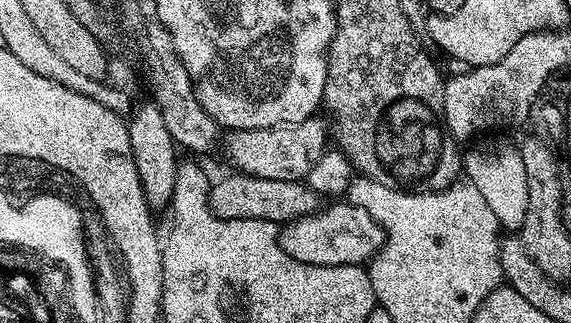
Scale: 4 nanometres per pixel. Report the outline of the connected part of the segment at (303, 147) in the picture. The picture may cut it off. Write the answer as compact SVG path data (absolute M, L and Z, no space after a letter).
M313 116L289 126L227 131L222 138L222 150L224 146L224 154L232 165L229 167L242 174L262 176L262 180L298 182L307 179L311 168L330 146L330 126L321 118Z

